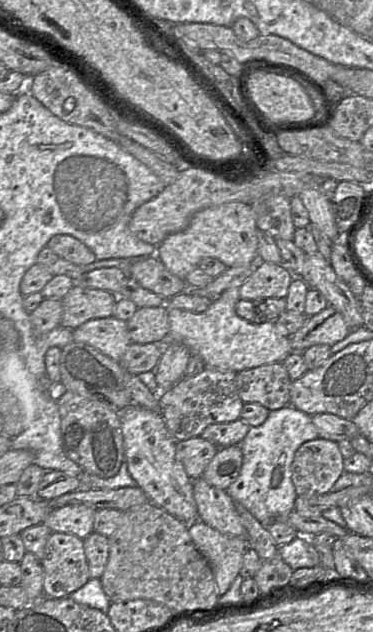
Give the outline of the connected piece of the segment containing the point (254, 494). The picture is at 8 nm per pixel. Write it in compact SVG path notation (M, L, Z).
M291 405L271 410L267 419L259 426L251 426L241 441L241 470L237 479L225 491L263 524L269 525L278 516L288 516L298 496L291 478L295 452L304 442L317 438L318 430L311 415Z

